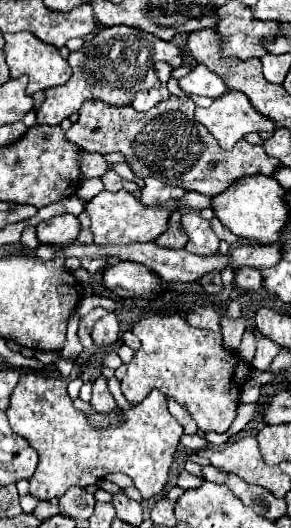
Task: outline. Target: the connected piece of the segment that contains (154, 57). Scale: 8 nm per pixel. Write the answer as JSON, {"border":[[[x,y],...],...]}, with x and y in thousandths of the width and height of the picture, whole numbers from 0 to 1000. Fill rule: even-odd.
{"border":[[[385,49],[351,53],[323,72],[302,72],[289,91],[241,98],[234,117],[247,125],[247,148],[192,167],[165,167],[151,197],[124,208],[124,235],[172,235],[192,239],[220,223],[241,223],[254,212],[268,212],[282,189],[296,186],[344,186],[364,197],[426,201],[454,197],[460,178],[474,170],[509,170],[543,163],[543,152],[529,144],[529,121],[570,114],[598,129],[625,121],[625,98],[570,76],[550,76],[543,68],[474,61],[467,53],[440,49]]]}

